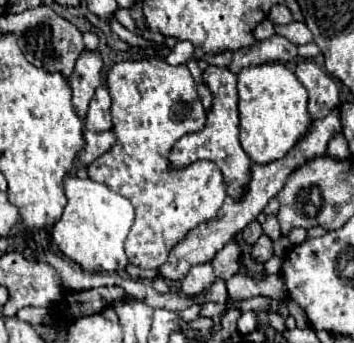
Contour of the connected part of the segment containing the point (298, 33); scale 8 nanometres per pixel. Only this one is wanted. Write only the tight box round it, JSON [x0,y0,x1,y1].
[275,22,313,46]

